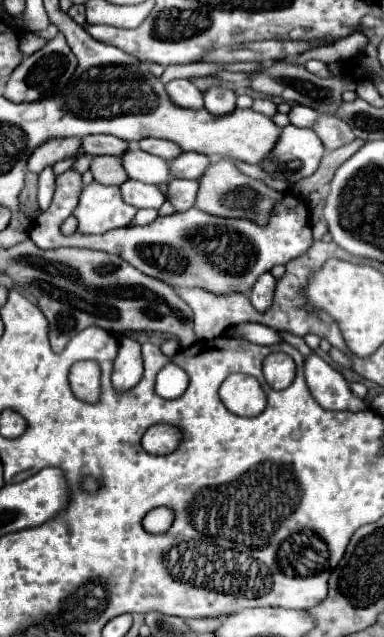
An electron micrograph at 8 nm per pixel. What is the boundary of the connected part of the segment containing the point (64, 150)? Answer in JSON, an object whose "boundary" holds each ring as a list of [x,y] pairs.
{"boundary":[[[68,137],[68,139],[50,139],[44,145],[40,145],[28,161],[28,169],[32,173],[42,173],[42,169],[52,167],[58,161],[64,161],[68,157],[76,157],[80,147],[78,137]]]}

